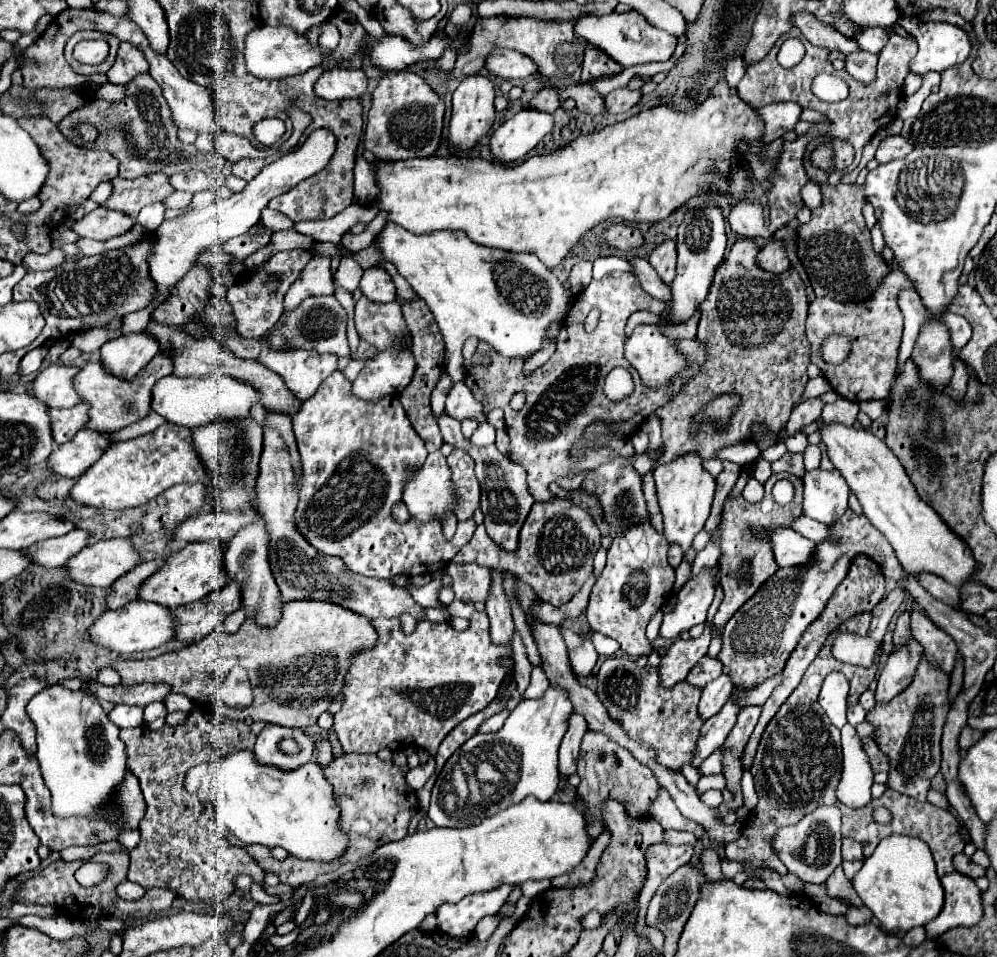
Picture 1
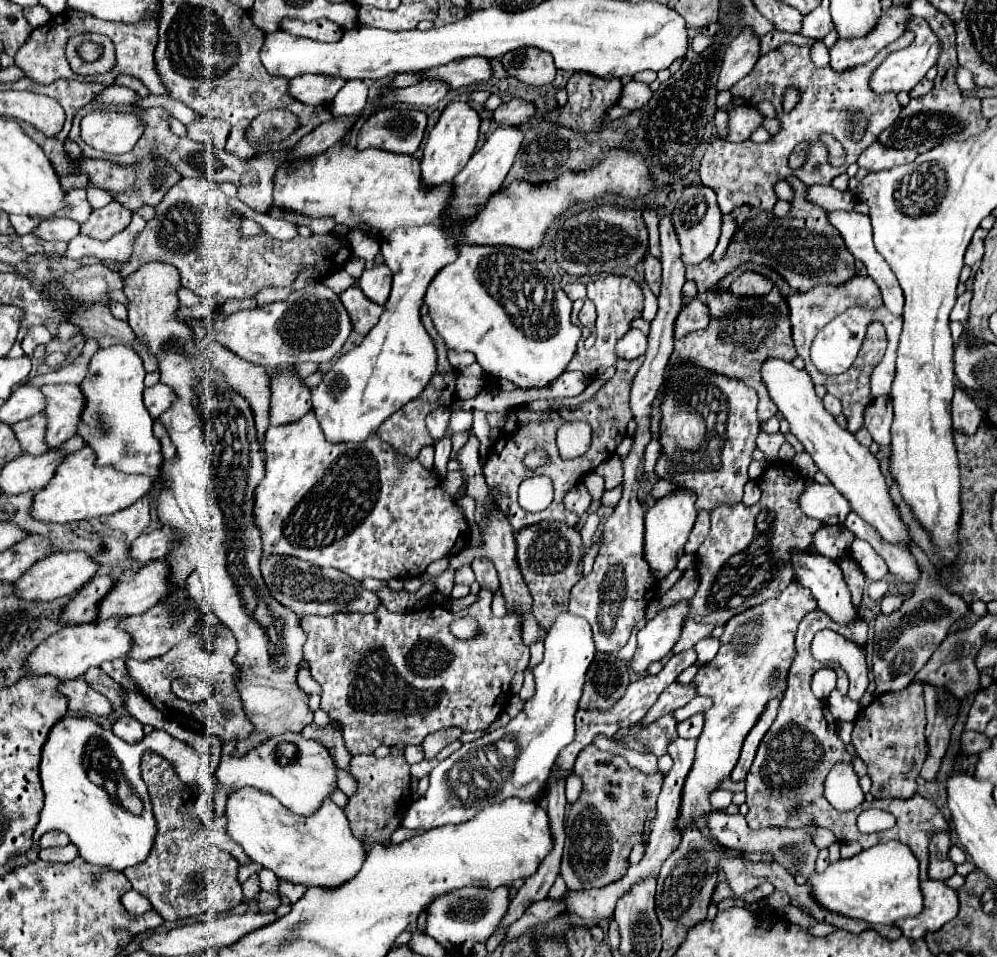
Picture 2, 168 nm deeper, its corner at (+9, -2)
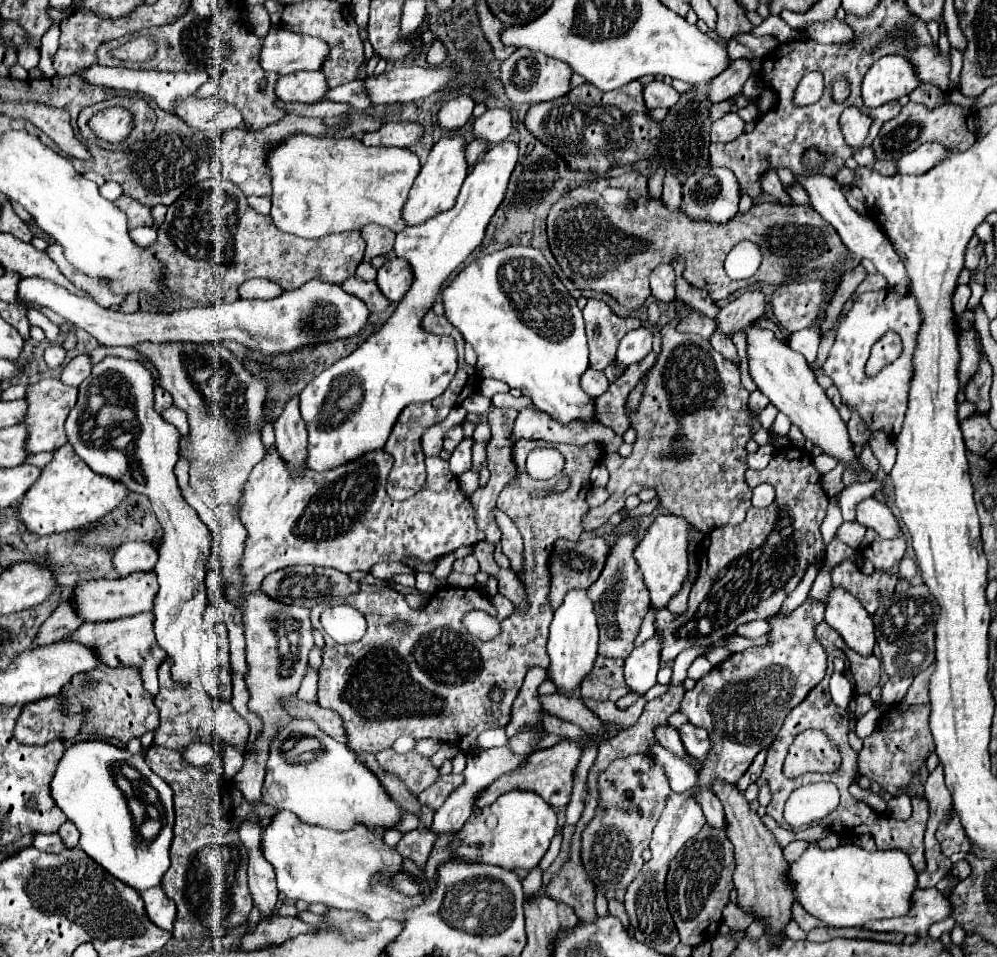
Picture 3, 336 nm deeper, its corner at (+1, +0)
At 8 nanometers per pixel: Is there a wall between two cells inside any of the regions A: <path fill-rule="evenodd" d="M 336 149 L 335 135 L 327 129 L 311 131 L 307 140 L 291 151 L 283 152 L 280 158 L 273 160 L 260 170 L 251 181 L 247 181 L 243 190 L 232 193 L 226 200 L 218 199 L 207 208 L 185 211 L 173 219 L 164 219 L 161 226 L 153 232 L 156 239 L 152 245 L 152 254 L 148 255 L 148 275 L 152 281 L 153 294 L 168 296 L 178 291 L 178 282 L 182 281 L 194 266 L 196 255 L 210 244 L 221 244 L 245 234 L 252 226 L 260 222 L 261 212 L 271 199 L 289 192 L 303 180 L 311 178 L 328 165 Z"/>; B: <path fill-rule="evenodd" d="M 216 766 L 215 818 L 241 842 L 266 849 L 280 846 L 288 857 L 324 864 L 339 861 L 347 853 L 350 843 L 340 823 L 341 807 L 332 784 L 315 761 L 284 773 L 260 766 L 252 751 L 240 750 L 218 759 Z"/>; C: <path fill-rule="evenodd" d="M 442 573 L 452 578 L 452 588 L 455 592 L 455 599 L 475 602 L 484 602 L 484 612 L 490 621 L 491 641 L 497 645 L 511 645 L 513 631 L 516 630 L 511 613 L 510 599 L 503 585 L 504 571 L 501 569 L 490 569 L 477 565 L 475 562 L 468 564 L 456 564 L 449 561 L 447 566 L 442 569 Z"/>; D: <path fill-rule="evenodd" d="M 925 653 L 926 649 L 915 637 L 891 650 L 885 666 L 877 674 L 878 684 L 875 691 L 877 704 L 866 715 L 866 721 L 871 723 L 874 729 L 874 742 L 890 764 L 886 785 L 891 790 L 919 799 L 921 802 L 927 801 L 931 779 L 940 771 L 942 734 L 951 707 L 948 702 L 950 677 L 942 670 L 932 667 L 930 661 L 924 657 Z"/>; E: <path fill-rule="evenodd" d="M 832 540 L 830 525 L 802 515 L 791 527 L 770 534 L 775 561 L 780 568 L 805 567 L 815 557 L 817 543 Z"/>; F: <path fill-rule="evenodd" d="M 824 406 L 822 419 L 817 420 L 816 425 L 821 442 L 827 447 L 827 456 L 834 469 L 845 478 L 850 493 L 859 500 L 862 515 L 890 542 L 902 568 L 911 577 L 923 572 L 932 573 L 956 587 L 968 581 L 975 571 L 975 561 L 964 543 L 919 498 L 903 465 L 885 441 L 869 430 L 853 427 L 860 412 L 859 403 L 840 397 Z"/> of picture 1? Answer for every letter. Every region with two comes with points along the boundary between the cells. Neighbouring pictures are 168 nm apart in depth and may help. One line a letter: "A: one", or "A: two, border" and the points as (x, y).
A: one
B: one
C: two, border (490, 569), (490, 588), (485, 602)
D: two, border (923, 656), (910, 684), (889, 701), (877, 703)
E: two, border (791, 527), (794, 531), (816, 543)
F: two, border (821, 419), (826, 422), (836, 421), (852, 427)

